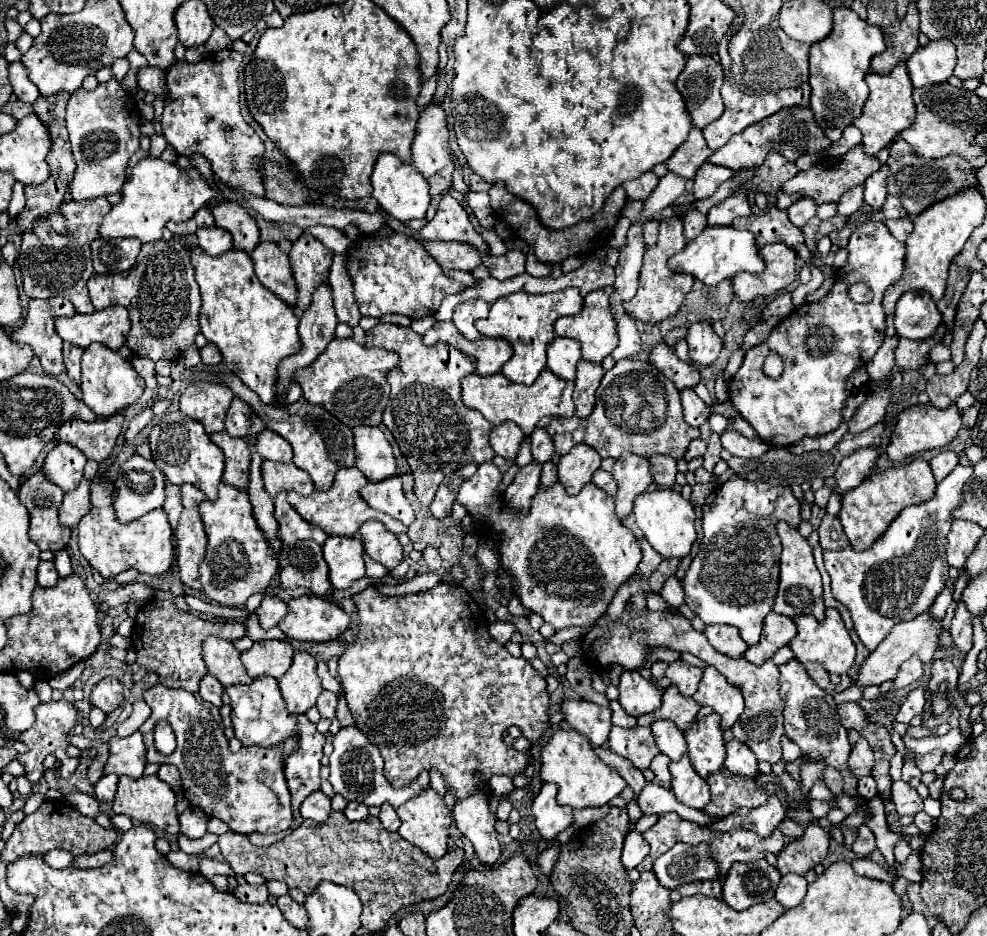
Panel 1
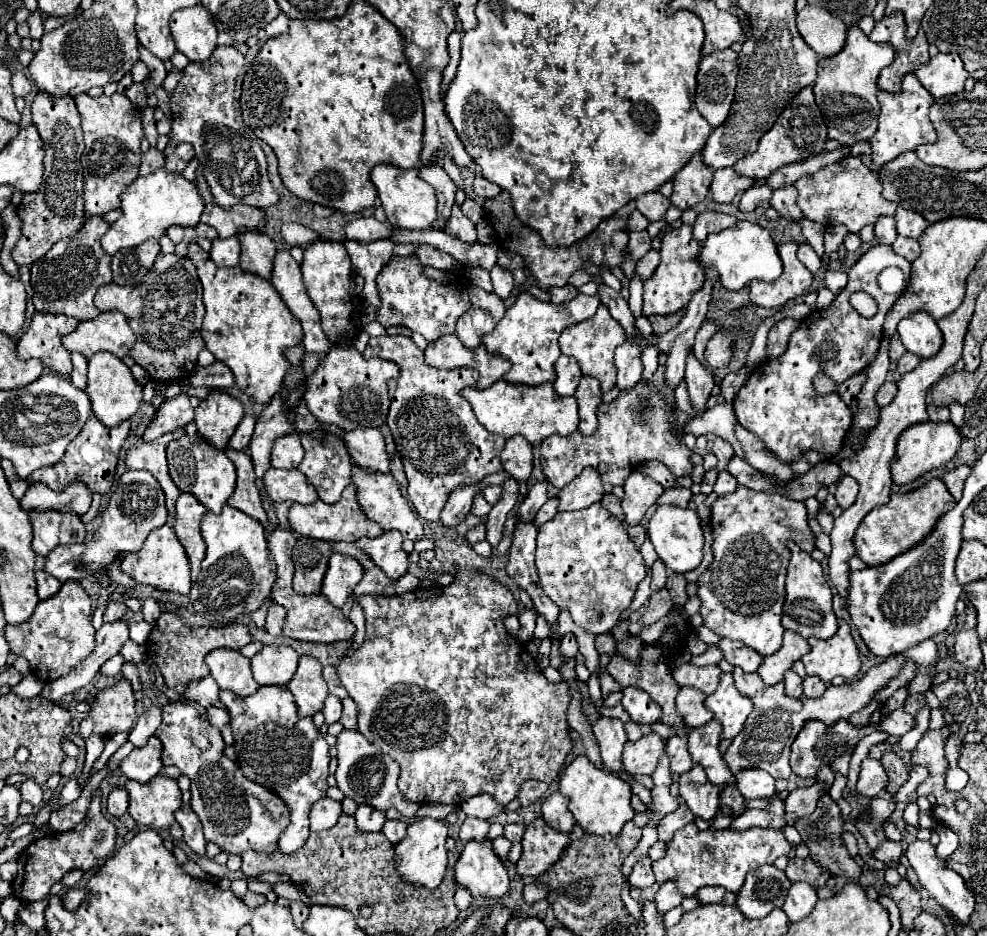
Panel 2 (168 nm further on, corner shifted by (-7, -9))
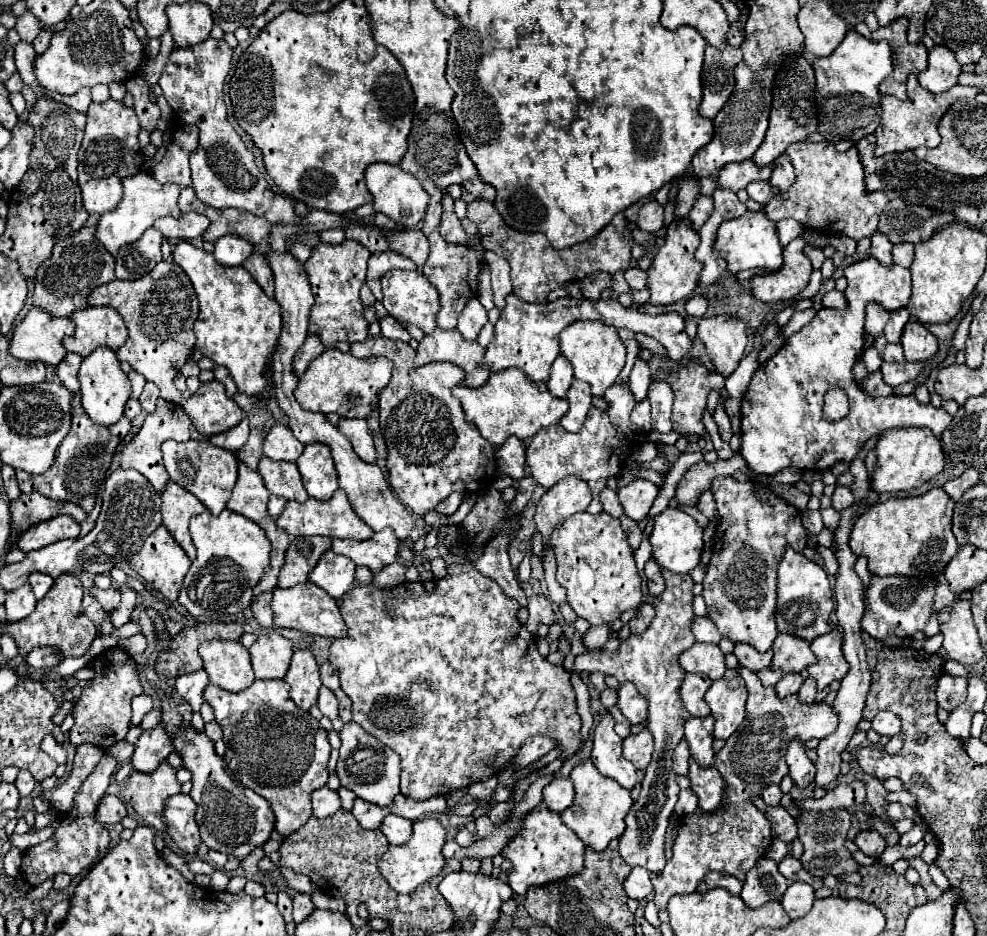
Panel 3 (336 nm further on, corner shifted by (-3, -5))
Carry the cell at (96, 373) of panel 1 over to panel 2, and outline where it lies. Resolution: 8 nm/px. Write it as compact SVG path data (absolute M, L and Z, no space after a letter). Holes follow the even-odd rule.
M101 351L101 353L95 353L91 359L89 359L89 373L87 373L87 393L89 393L89 399L91 399L91 409L95 413L95 417L107 425L107 427L115 427L119 425L121 421L129 419L135 415L135 411L139 409L141 405L141 399L143 399L143 389L141 385L133 379L129 367L115 355L107 353L107 351Z

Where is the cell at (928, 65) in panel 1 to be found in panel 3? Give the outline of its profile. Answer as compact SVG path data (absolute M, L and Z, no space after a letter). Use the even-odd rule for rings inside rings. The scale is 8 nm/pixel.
M933 47L929 51L929 65L925 71L917 73L919 83L931 93L945 93L953 85L957 85L957 77L961 75L961 65L955 55L945 47Z

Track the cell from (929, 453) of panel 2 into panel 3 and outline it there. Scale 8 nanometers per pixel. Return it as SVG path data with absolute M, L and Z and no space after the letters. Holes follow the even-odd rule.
M907 427L907 429L891 429L885 431L877 441L877 469L871 475L871 487L877 493L887 491L909 491L925 481L929 481L933 475L943 471L945 465L945 453L943 443L939 437L933 435L933 431L923 427Z

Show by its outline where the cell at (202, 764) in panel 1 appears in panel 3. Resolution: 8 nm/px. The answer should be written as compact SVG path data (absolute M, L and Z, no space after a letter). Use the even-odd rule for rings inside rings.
M181 725L177 733L171 735L175 753L181 755L183 767L193 775L191 799L197 803L195 821L201 831L201 841L219 853L233 857L247 857L253 849L265 845L275 827L275 817L269 801L255 791L241 787L241 783L225 769L225 759L215 753L213 741L205 731L197 731L191 725Z

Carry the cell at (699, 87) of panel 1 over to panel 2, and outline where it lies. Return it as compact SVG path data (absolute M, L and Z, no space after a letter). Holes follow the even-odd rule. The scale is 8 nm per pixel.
M723 49L699 63L695 107L711 127L719 127L729 115L737 85L737 57L733 49Z

